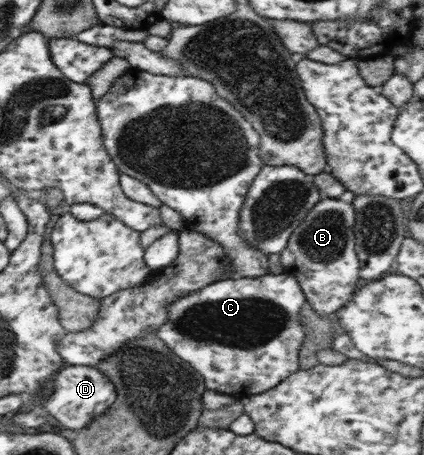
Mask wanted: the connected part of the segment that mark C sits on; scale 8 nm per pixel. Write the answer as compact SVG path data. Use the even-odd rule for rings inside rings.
M286 272L277 275L269 273L264 276L257 276L256 278L238 276L232 279L216 280L203 286L200 290L192 292L184 298L179 298L176 302L173 302L168 307L165 323L155 331L155 335L178 358L188 363L198 374L203 376L203 383L206 389L238 398L247 397L274 388L283 378L286 378L298 370L297 354L302 344L302 339L304 338L303 328L299 321L299 314L305 305L305 298L297 280Z

